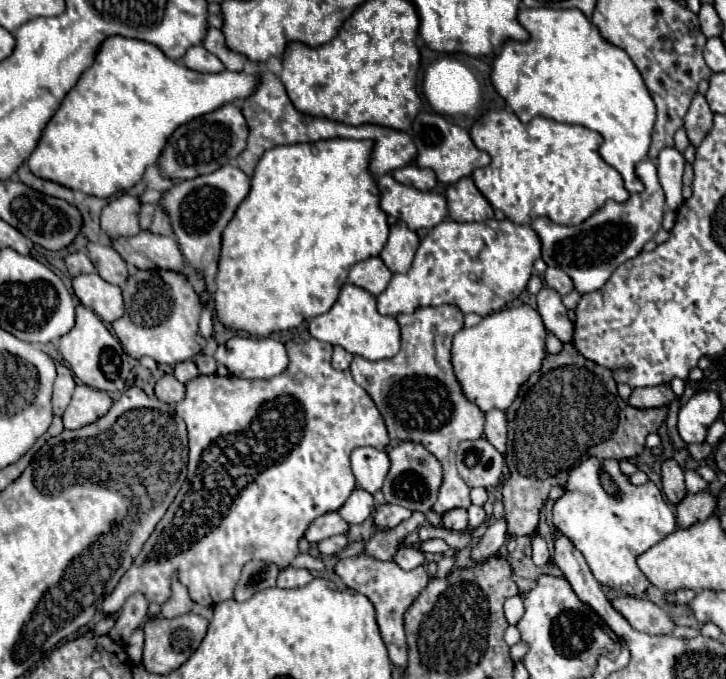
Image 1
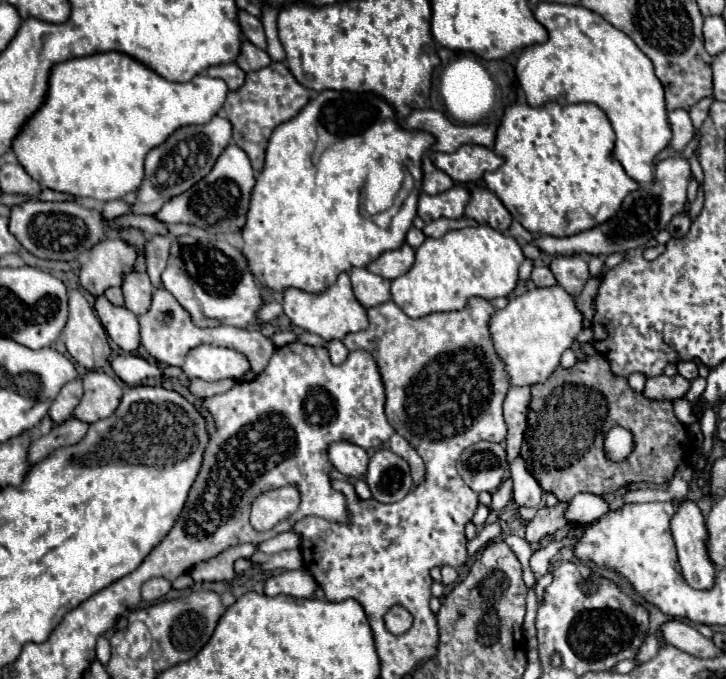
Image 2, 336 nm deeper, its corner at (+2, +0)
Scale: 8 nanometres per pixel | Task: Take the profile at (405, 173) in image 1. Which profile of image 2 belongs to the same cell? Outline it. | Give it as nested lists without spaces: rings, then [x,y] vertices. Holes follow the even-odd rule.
[[[424,154],[424,158],[422,158],[422,172],[424,172],[422,192],[426,192],[426,194],[440,194],[454,186],[454,182],[432,164],[428,154]]]

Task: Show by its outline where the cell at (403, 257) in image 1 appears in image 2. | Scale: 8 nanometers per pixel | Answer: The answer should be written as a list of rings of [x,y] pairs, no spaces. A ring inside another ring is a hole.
[[[404,242],[398,250],[392,252],[384,252],[382,256],[378,256],[374,262],[370,262],[366,268],[372,274],[384,276],[388,280],[394,280],[396,276],[402,276],[404,272],[408,272],[408,268],[414,264],[414,250]]]

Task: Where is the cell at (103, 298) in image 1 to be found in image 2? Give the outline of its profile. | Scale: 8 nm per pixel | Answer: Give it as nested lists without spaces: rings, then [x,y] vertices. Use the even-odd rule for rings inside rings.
[[[104,296],[96,298],[94,308],[96,308],[108,336],[124,352],[136,352],[140,346],[140,326],[138,326],[136,314],[124,306],[114,306]]]

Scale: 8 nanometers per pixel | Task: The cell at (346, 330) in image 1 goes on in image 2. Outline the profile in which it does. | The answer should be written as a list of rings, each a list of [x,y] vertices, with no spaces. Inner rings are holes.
[[[340,274],[336,284],[330,286],[328,290],[324,290],[322,294],[308,294],[296,288],[288,288],[284,292],[284,314],[302,330],[308,330],[316,336],[320,336],[322,340],[330,342],[330,340],[344,340],[346,334],[352,332],[362,332],[368,328],[368,314],[366,308],[356,300],[352,286],[350,286],[350,278],[348,274]]]

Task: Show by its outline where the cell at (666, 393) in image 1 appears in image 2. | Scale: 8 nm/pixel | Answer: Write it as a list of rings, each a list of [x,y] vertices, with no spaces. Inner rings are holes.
[[[680,374],[676,376],[656,376],[656,378],[648,378],[646,380],[646,388],[644,388],[644,396],[648,400],[678,400],[684,398],[684,394],[688,392],[690,382],[686,378],[682,378]]]

